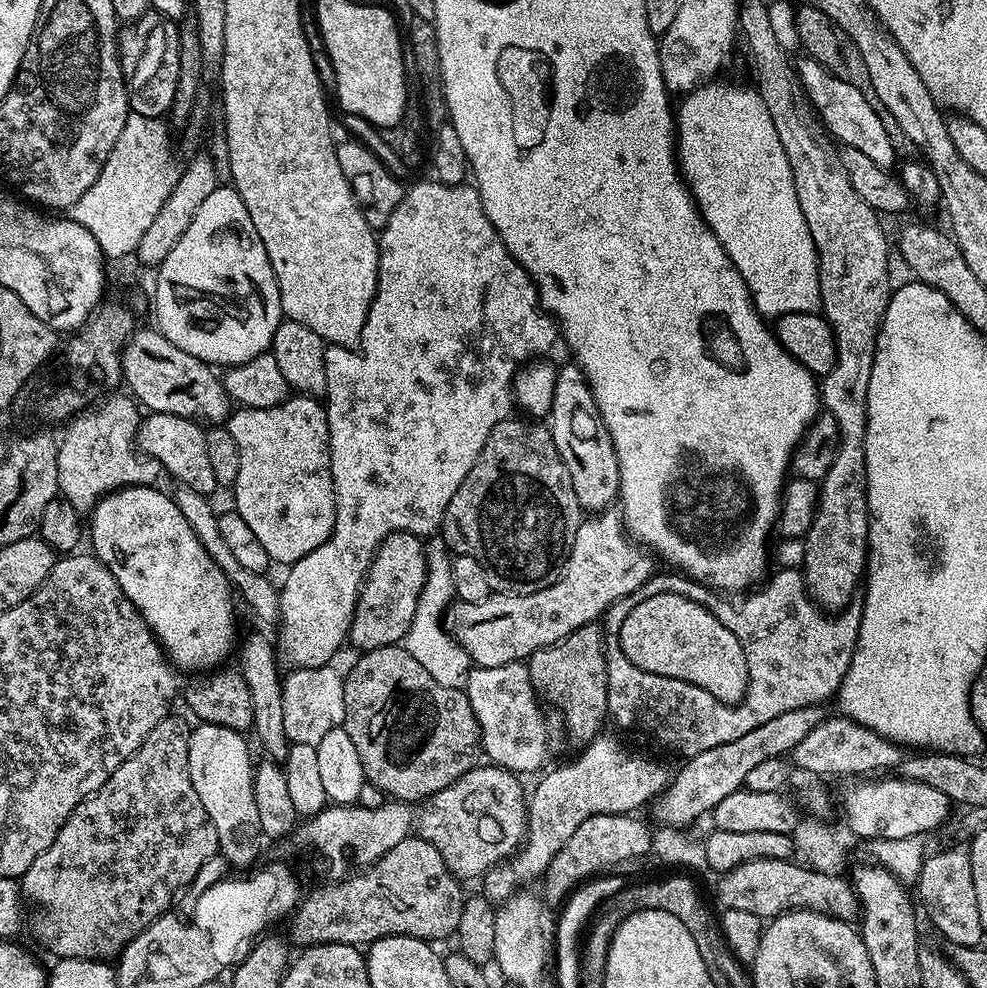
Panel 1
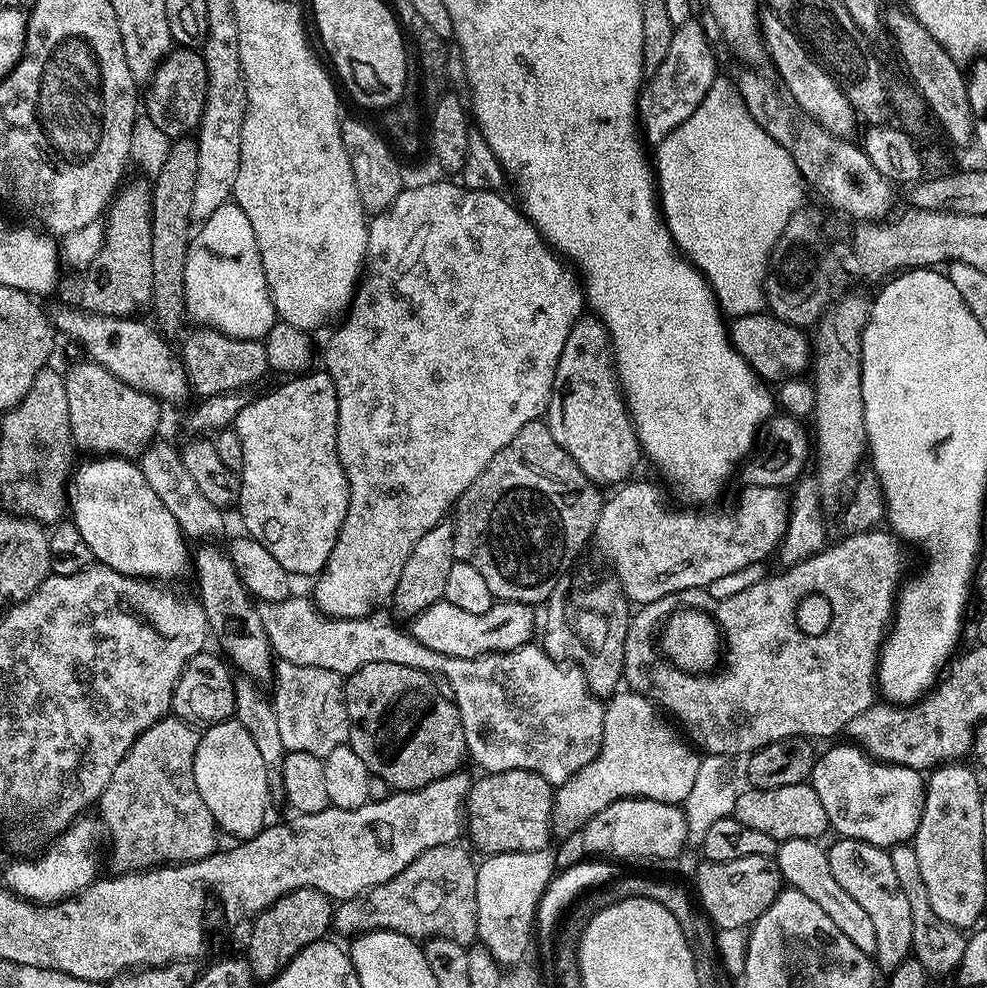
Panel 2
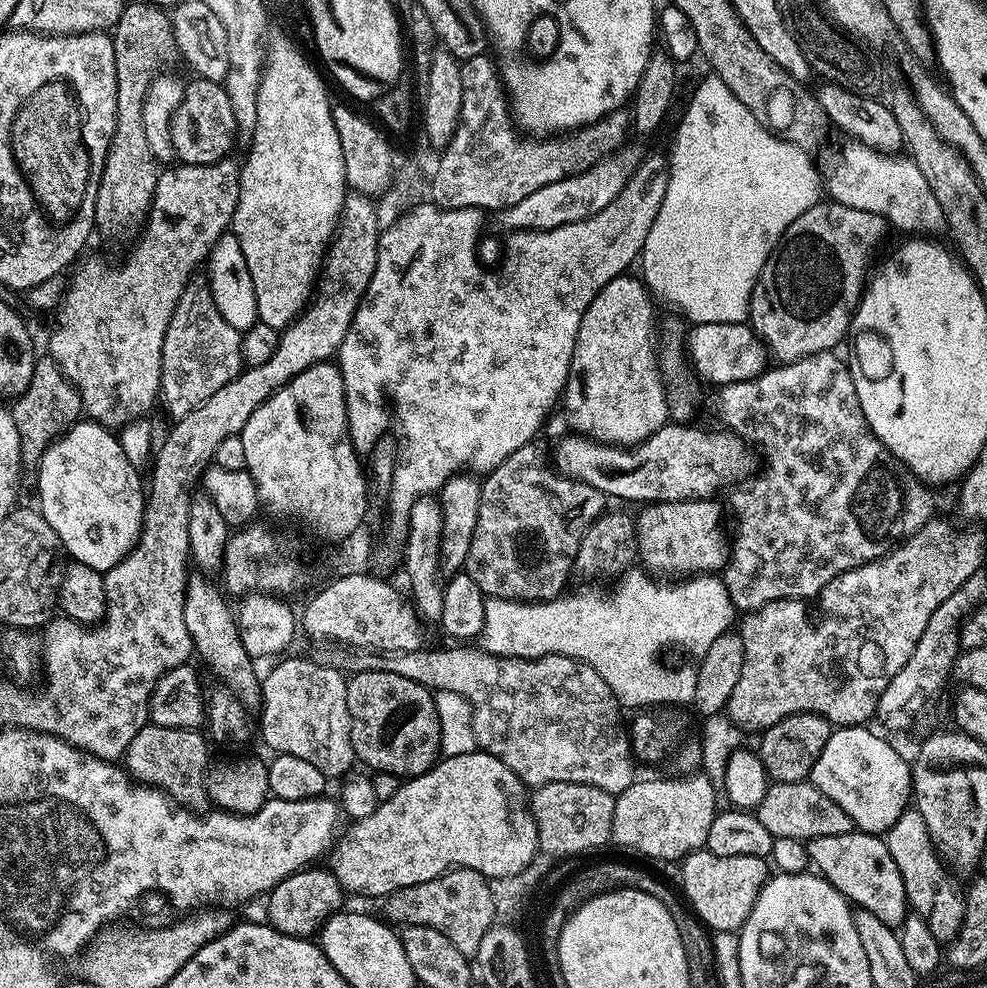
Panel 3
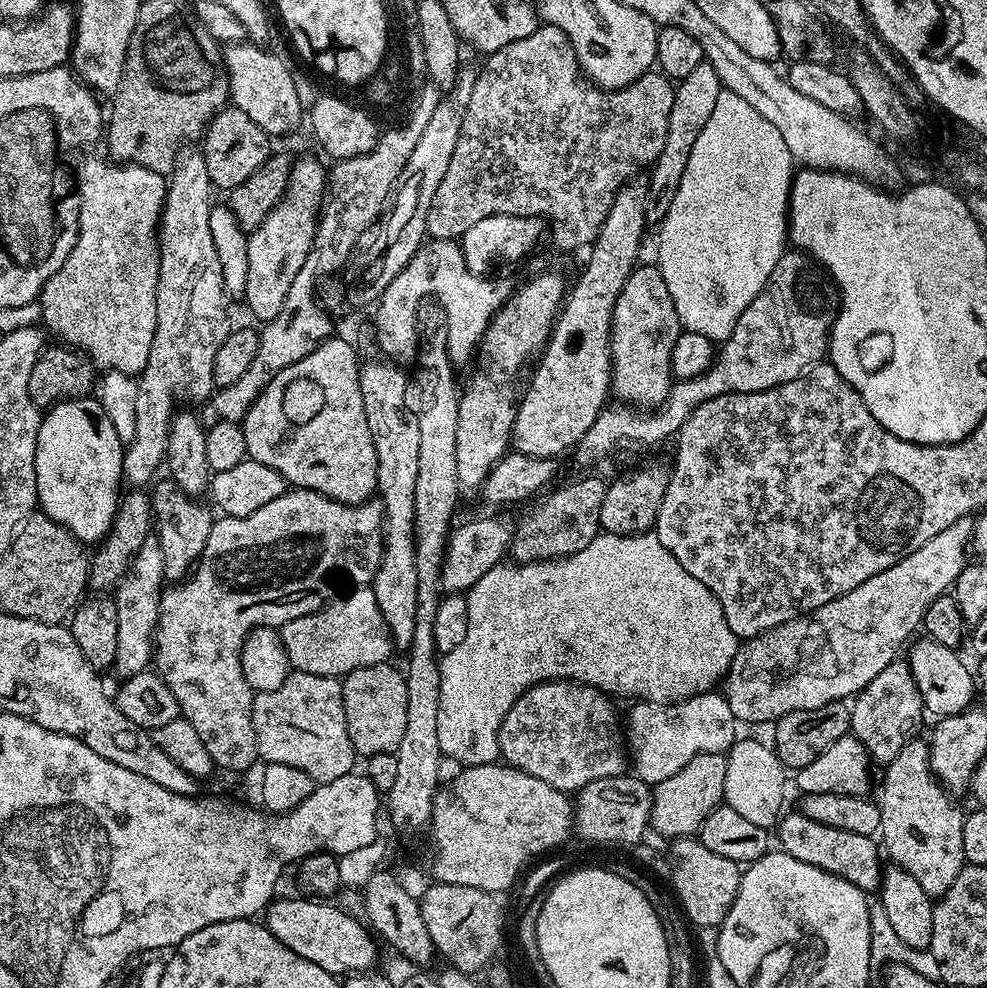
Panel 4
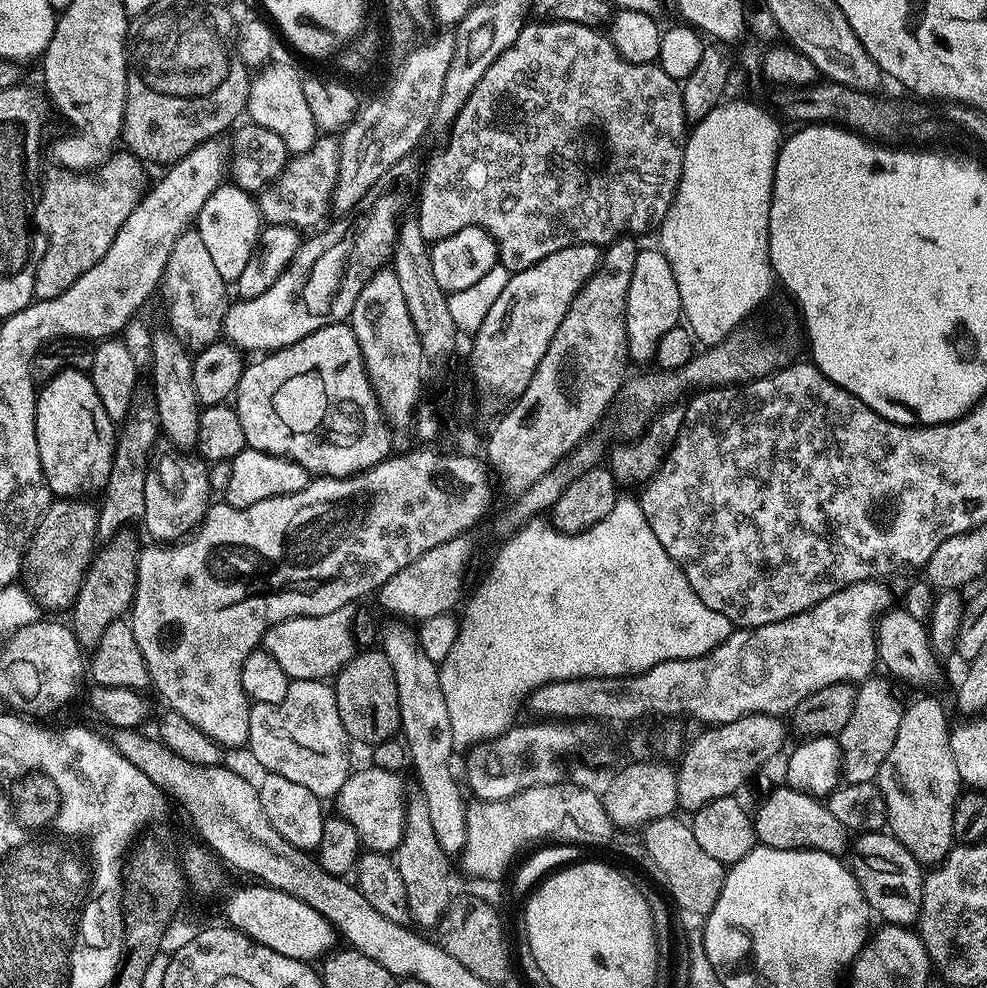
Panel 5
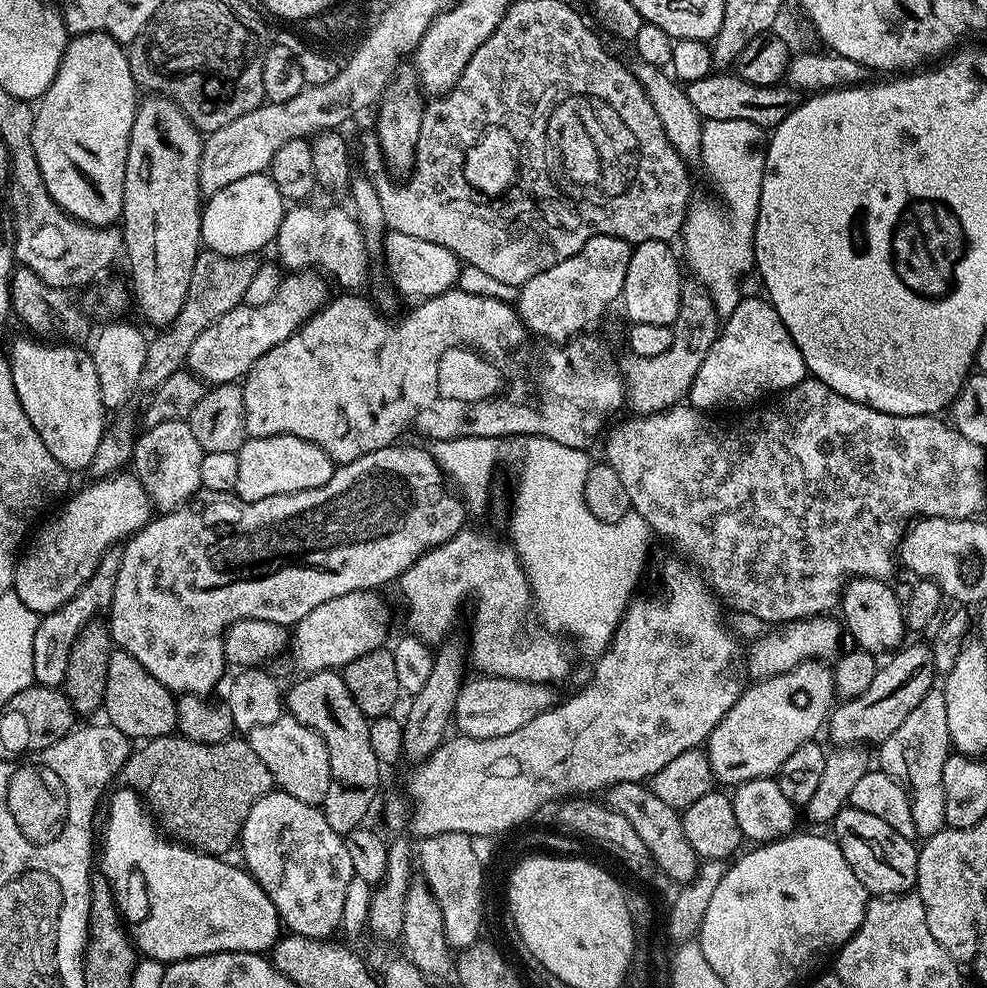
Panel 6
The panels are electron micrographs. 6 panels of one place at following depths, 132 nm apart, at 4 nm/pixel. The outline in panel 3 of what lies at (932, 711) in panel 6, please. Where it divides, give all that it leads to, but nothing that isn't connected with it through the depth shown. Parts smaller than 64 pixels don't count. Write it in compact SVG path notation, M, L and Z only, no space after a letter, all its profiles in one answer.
M915 810L904 812L902 818L898 818L898 822L894 822L892 829L886 833L886 843L890 858L894 858L894 866L898 866L898 874L902 874L902 886L906 890L911 911L924 919L936 940L955 940L964 921L965 897L951 880L953 877L932 843L922 814Z

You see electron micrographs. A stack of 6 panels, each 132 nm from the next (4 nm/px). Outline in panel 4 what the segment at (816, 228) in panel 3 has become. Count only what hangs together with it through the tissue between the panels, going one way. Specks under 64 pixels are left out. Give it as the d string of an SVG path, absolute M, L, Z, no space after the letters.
M799 250L785 251L783 256L778 258L778 266L770 270L770 278L766 286L742 310L742 318L734 326L734 330L728 335L728 339L719 345L715 353L715 359L704 373L696 377L677 379L668 391L668 396L662 403L657 404L651 410L637 410L630 404L623 402L609 403L594 418L594 426L586 430L584 437L577 442L574 455L582 467L588 468L595 460L608 456L619 444L660 444L663 440L671 441L679 433L680 428L690 418L690 414L702 402L710 398L718 398L722 394L731 392L757 392L758 390L770 390L782 382L790 382L798 378L802 373L807 372L813 364L819 364L825 359L828 349L828 333L834 319L834 304L824 297L824 280L820 277L821 269L805 253Z

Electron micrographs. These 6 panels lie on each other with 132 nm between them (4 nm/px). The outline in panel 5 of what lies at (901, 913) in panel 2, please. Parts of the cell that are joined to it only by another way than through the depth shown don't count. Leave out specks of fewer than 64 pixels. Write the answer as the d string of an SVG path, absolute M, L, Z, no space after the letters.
M789 786L776 788L760 804L760 809L755 809L754 823L756 825L756 838L763 847L774 850L798 850L809 848L815 852L825 852L831 856L843 853L850 844L850 832L838 822L823 799L810 795L808 792L799 792Z

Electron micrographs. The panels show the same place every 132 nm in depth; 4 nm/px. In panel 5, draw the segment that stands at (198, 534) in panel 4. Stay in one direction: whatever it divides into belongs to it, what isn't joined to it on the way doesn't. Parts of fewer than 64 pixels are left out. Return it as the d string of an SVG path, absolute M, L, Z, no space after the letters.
M176 446L165 447L151 457L148 465L142 527L152 535L153 541L178 542L199 527L200 519L208 511L212 480L208 477L209 465L199 455L191 456L188 453L191 451Z

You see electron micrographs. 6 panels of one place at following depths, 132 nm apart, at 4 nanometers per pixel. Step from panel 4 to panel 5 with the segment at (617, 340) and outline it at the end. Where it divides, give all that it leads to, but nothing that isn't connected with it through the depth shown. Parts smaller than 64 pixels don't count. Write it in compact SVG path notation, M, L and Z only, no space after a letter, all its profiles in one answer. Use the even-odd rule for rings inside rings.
M652 246L637 251L634 262L634 278L630 278L630 294L626 298L626 330L628 331L628 354L633 361L651 361L656 354L656 343L668 330L674 330L682 320L678 282L674 282L674 270L666 262L659 247ZM654 281L649 302L642 299L642 286L645 282Z

